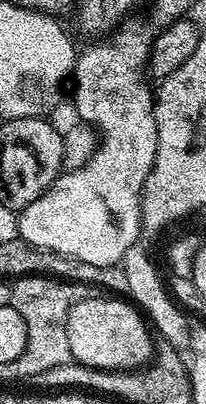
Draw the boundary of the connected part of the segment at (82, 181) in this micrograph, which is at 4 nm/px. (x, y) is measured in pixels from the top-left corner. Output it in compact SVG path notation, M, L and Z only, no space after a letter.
M121 23L107 38L89 43L92 45L76 57L76 89L72 92L72 100L80 115L77 117L96 130L96 153L78 170L61 171L41 196L34 198L30 206L21 208L18 212L19 239L35 248L45 248L63 256L73 256L82 262L90 262L90 266L119 265L124 255L139 241L136 239L142 236L140 197L154 166L158 146L154 88L153 85L148 85L148 57L152 54L154 32L144 24L128 23Z

